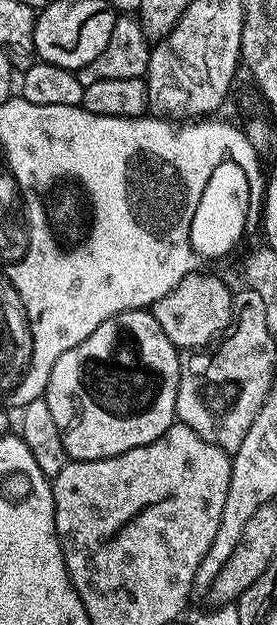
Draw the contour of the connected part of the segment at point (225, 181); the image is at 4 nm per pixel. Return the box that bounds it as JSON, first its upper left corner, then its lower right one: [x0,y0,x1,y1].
[190,157,252,259]

